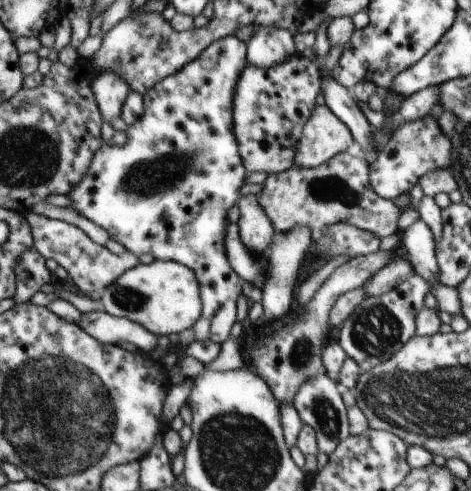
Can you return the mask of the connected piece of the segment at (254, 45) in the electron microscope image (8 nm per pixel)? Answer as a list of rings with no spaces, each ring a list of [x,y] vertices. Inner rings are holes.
[[[263,22],[261,27],[255,28],[252,38],[246,42],[247,64],[258,66],[258,68],[270,68],[270,66],[276,66],[276,64],[284,62],[288,56],[297,53],[292,36],[292,30],[271,25],[268,22]]]

